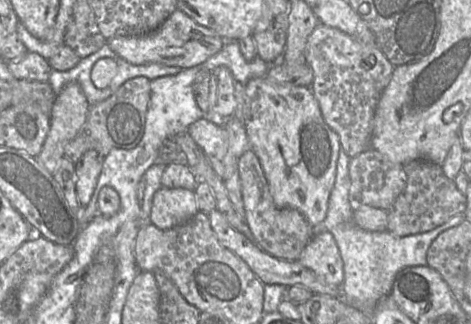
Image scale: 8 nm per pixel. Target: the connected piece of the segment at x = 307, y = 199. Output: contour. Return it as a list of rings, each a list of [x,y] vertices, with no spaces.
[[[265,76],[250,79],[245,84],[237,83],[236,96],[238,108],[235,117],[245,127],[250,147],[262,165],[275,205],[298,210],[312,227],[321,224],[327,216],[341,145],[338,134],[325,122],[311,88],[276,83]]]

